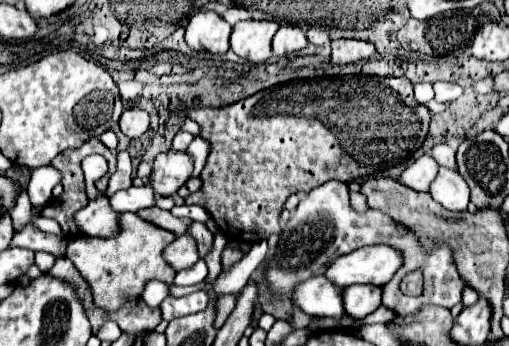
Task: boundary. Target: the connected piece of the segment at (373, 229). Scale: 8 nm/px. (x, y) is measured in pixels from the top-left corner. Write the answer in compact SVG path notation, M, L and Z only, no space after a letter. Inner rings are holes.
M329 180L321 186L317 186L299 202L295 214L289 218L287 226L281 232L275 258L271 258L267 264L265 280L269 284L269 290L273 296L281 294L281 296L291 298L297 284L301 284L313 276L325 274L325 270L331 266L331 262L335 258L349 254L367 244L393 246L405 258L405 264L395 273L393 280L383 288L383 306L387 306L395 314L413 316L427 304L453 308L455 304L461 302L465 282L461 280L461 276L457 272L451 248L447 244L439 244L439 246L427 250L421 246L421 242L419 242L417 234L413 234L413 230L405 230L405 226L397 224L383 212L373 210L373 208L369 208L363 214L355 212L349 204L347 184L339 182L339 180ZM415 270L423 272L425 288L423 288L421 296L413 298L413 296L405 296L399 290L399 284L406 274L415 272Z

